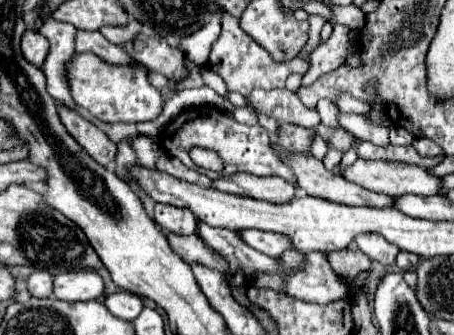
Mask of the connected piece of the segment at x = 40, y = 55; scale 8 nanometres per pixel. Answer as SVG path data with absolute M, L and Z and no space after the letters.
M26 31L22 37L22 55L36 67L42 67L48 55L50 43L38 31Z

